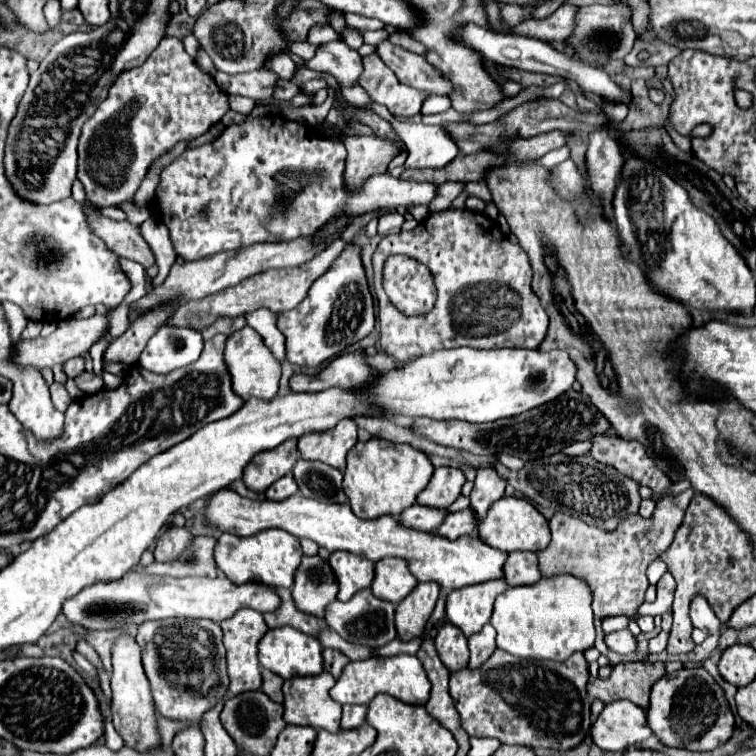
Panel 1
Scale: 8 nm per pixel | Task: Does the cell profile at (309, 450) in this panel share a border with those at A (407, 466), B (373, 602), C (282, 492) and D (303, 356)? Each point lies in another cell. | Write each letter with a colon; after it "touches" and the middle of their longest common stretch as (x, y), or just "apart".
A: touches (347, 453)
B: apart
C: apart
D: apart

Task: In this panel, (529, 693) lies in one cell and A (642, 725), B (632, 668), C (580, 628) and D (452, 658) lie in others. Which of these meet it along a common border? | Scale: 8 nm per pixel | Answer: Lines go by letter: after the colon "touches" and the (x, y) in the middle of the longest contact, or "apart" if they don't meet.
A: touches (591, 725)
B: touches (586, 691)
C: touches (536, 658)
D: touches (459, 669)

